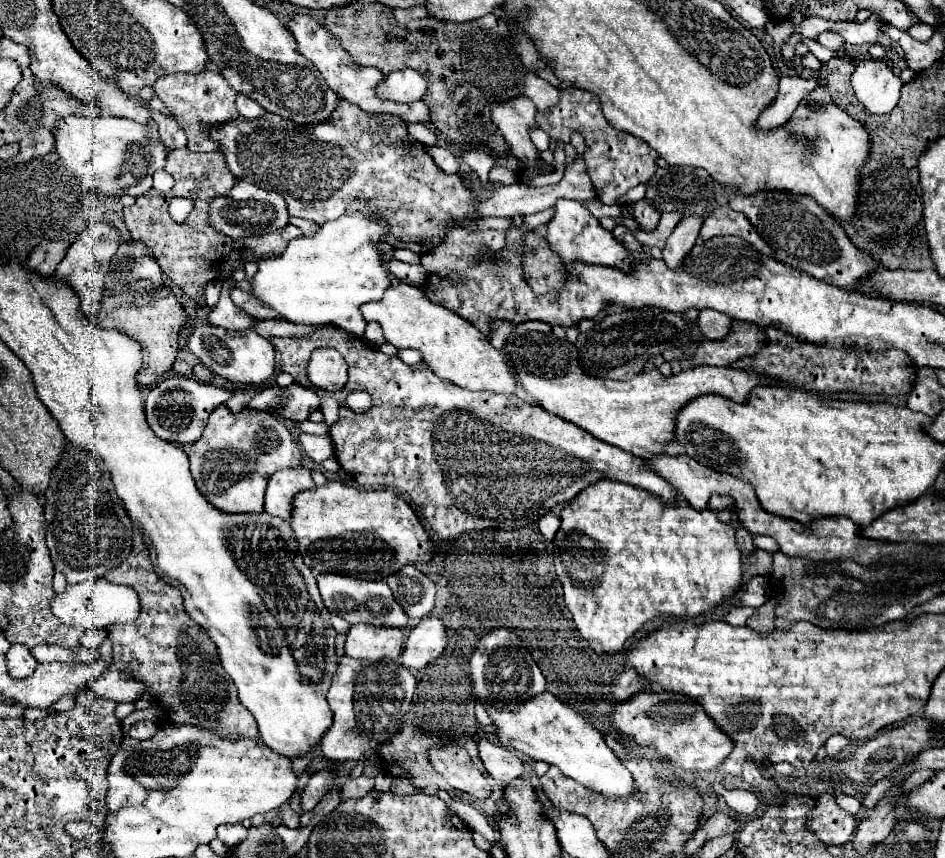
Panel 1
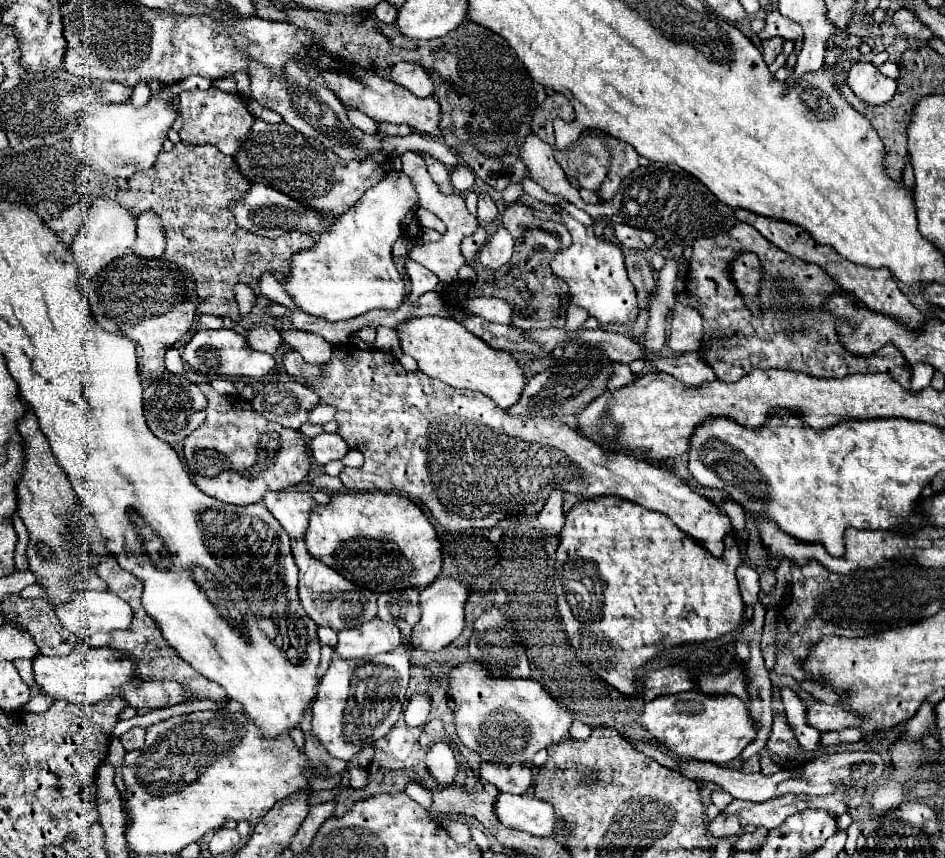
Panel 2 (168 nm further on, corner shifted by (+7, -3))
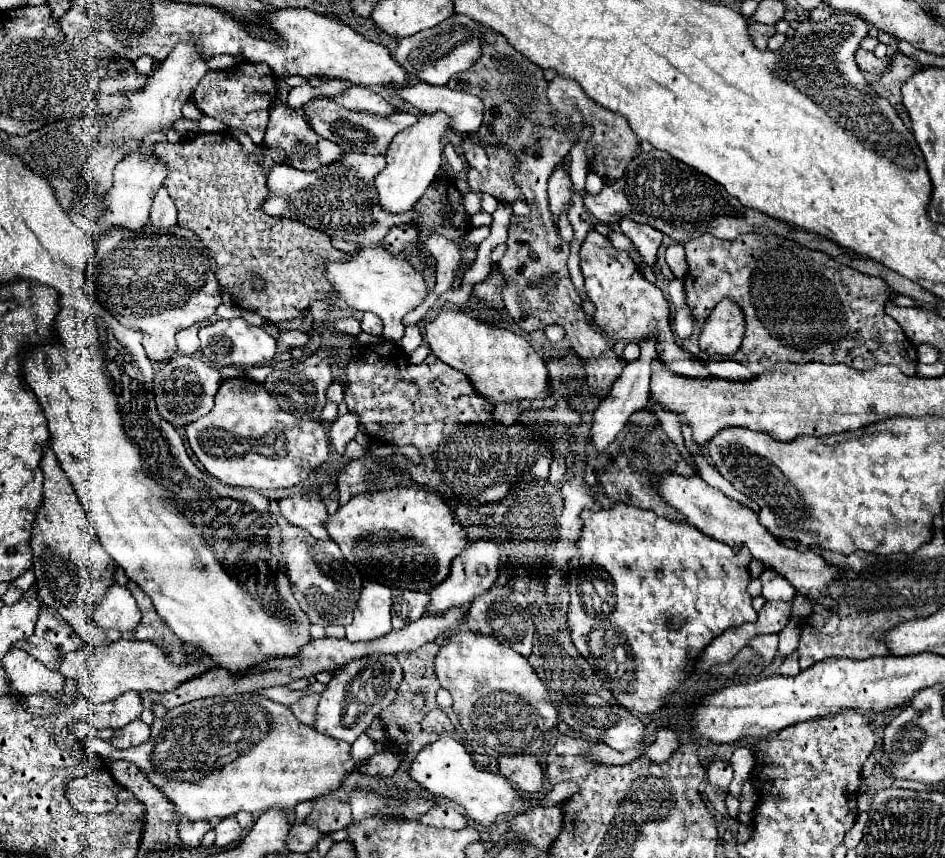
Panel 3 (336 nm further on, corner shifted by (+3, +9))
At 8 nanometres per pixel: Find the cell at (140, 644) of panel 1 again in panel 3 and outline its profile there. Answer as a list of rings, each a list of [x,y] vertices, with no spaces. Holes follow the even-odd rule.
[[[131,581],[127,583],[127,587],[133,593],[133,597],[137,599],[137,605],[143,613],[141,625],[135,629],[135,637],[157,643],[163,649],[169,649],[173,661],[185,661],[185,655],[179,651],[179,647],[181,647],[179,637],[165,625],[165,621],[161,621],[161,617],[157,617],[157,611],[153,609],[153,603],[149,601],[149,597],[145,597],[145,593]]]

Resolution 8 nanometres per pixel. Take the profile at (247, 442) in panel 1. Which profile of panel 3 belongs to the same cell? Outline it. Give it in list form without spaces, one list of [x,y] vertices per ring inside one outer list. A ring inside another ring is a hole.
[[[247,377],[241,379],[225,379],[217,393],[215,407],[209,415],[187,425],[187,439],[201,461],[201,465],[217,477],[225,485],[239,485],[257,491],[277,489],[277,487],[293,487],[309,477],[315,469],[319,469],[329,457],[329,437],[323,421],[319,419],[297,419],[285,413],[277,401],[267,393],[263,383],[251,381]]]

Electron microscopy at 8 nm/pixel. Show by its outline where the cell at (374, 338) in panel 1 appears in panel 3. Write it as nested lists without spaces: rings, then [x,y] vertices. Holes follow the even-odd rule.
[[[365,313],[361,319],[361,331],[369,335],[381,335],[383,333],[383,321],[375,313]]]

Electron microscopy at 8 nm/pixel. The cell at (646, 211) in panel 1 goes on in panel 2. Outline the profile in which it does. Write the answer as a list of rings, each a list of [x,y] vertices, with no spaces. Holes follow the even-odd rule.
[[[617,223],[615,225],[615,235],[621,241],[621,245],[629,247],[629,249],[647,249],[655,243],[655,233],[649,233],[647,229],[637,229],[625,223]]]

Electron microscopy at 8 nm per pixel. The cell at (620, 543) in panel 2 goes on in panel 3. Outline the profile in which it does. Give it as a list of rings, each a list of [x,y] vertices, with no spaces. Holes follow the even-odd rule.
[[[615,505],[613,509],[605,511],[585,511],[581,513],[583,519],[583,533],[581,533],[581,541],[579,541],[579,551],[581,551],[581,559],[575,563],[573,571],[569,571],[569,593],[571,593],[571,605],[569,605],[569,627],[571,627],[571,639],[579,651],[579,655],[593,667],[593,671],[599,675],[599,679],[605,683],[605,687],[613,693],[613,697],[617,699],[617,703],[629,711],[635,711],[639,715],[649,715],[661,707],[667,705],[669,695],[677,691],[677,687],[695,671],[695,663],[701,655],[701,651],[721,633],[725,633],[727,629],[735,629],[743,623],[753,623],[757,621],[757,613],[751,607],[751,595],[747,591],[749,585],[749,549],[741,549],[739,553],[735,553],[729,545],[715,541],[713,537],[701,533],[699,529],[695,529],[689,523],[673,523],[669,519],[657,517],[653,511],[645,511],[645,509],[637,509],[637,507],[627,507],[627,505]]]

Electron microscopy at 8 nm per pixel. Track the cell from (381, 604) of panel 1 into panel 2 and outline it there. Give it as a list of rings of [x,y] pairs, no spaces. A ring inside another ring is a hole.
[[[293,539],[291,545],[293,545],[293,557],[299,567],[299,599],[309,617],[317,625],[327,625],[333,627],[335,631],[341,631],[357,627],[377,617],[377,595],[373,591],[357,587],[355,583],[341,577],[337,571],[317,563],[313,557],[309,557],[303,539]]]

